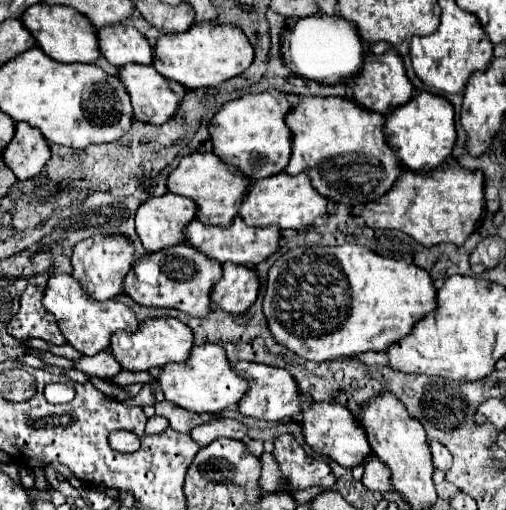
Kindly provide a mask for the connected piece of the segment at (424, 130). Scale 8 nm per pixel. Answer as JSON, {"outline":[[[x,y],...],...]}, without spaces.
{"outline":[[[420,92],[404,108],[396,108],[386,116],[384,136],[390,146],[398,148],[398,158],[404,168],[412,172],[430,172],[438,168],[450,154],[456,144],[456,124],[454,124],[454,106],[438,94]]]}

